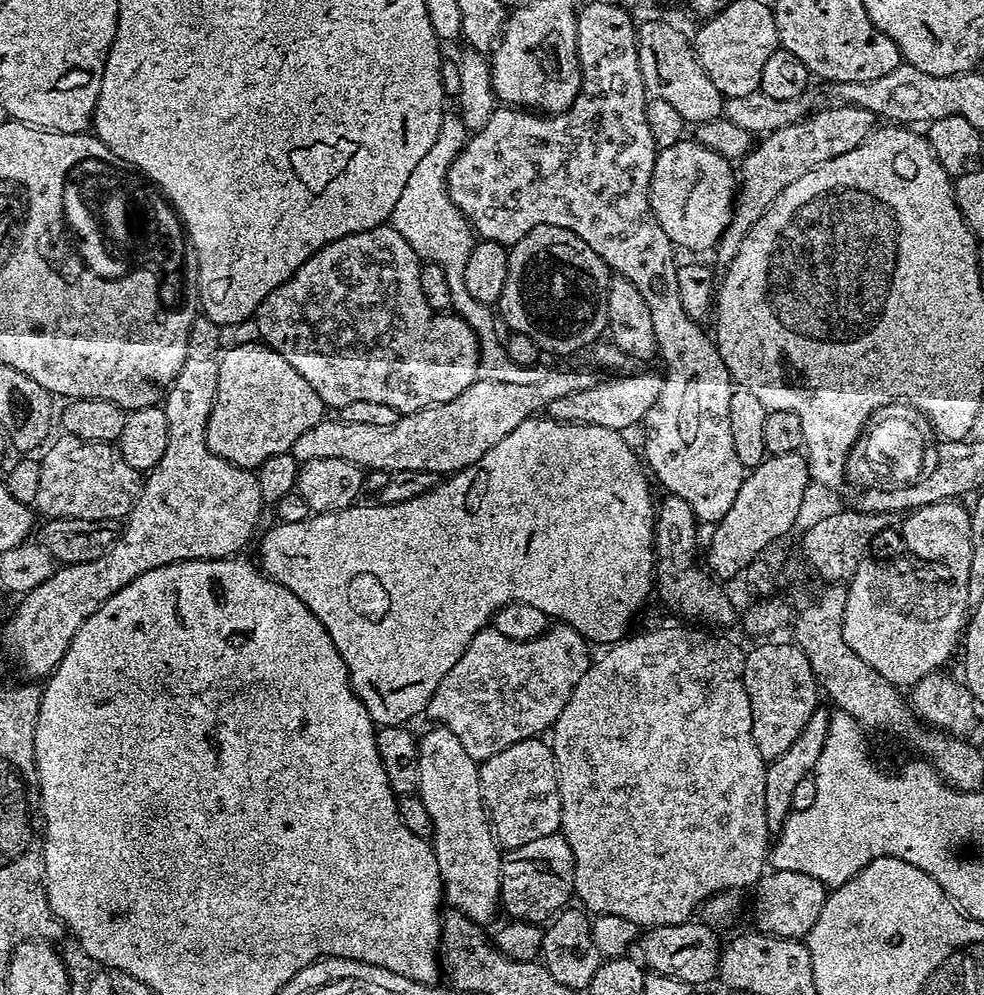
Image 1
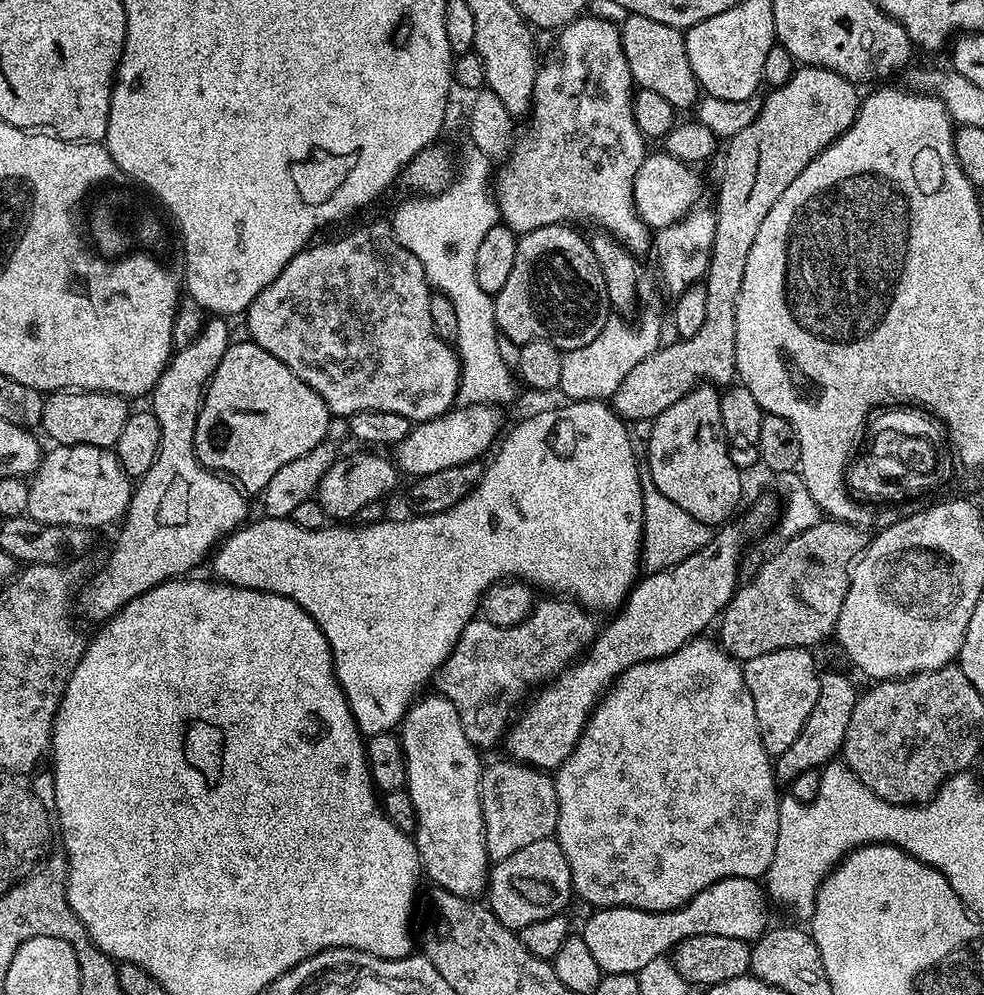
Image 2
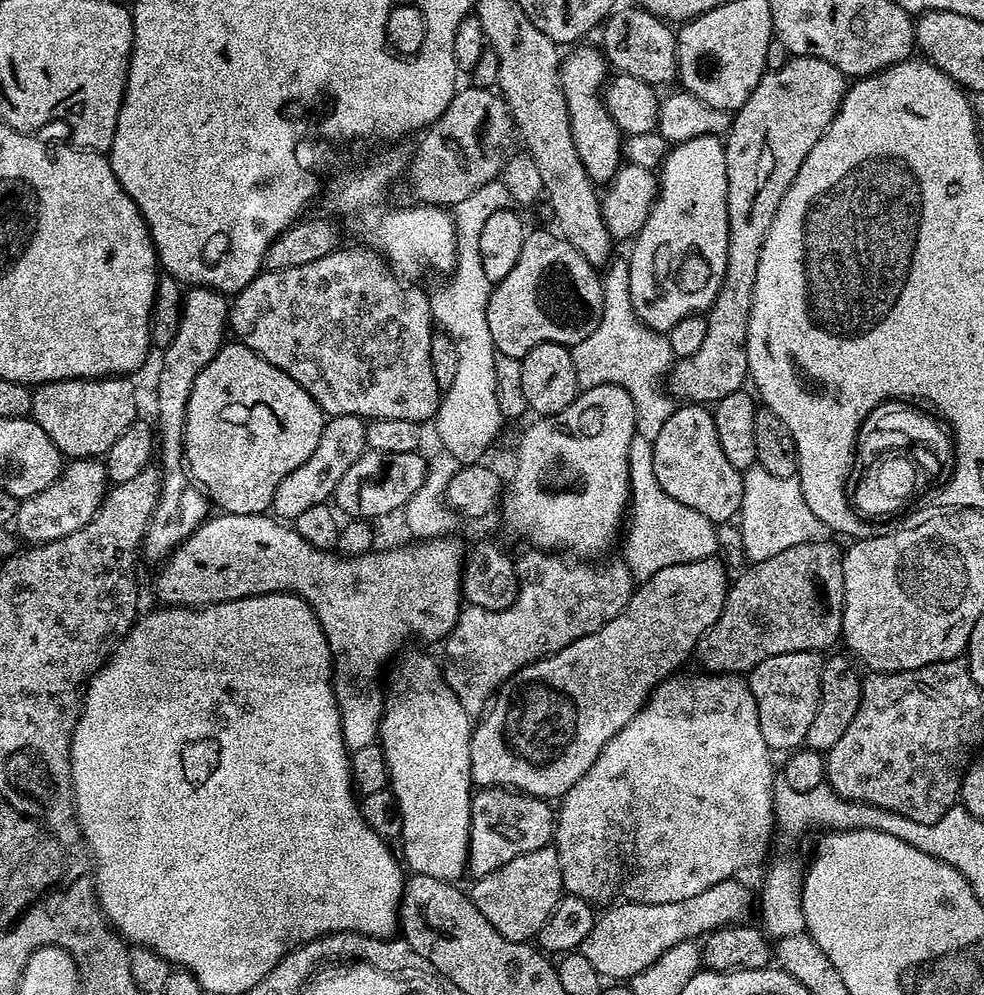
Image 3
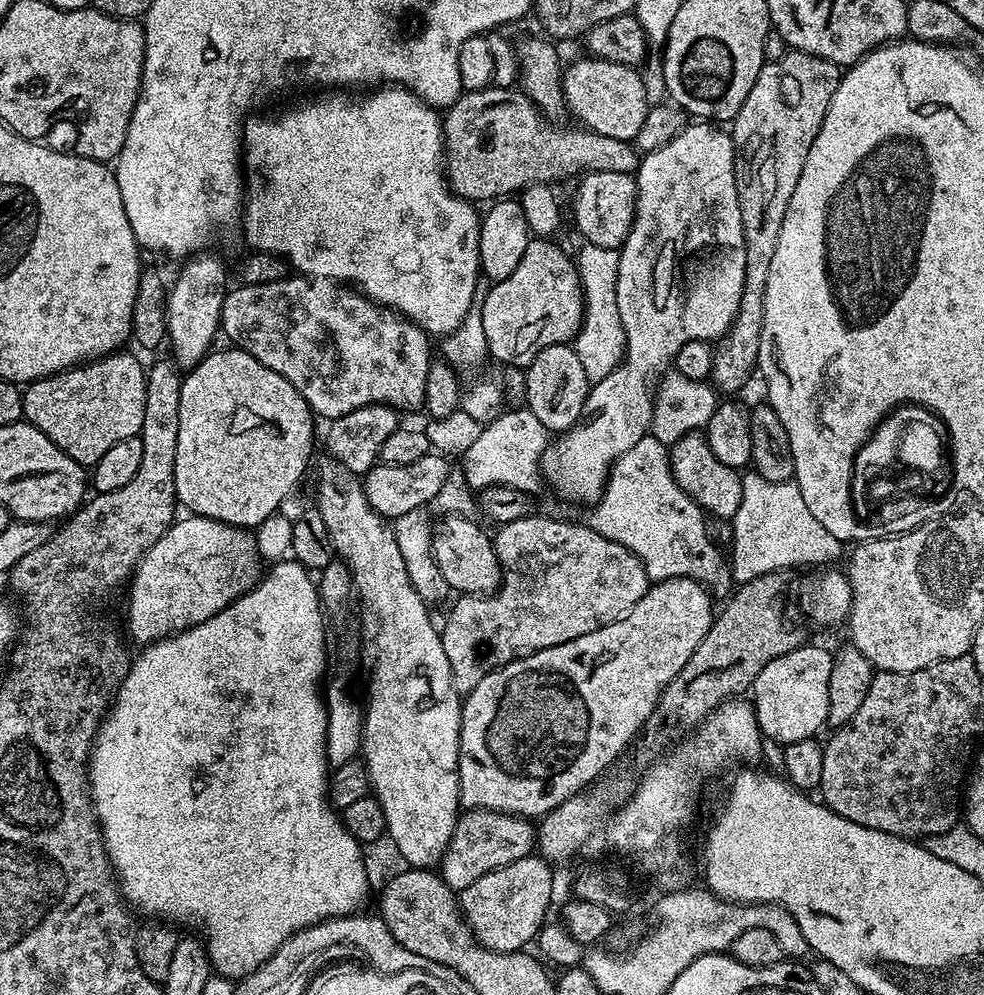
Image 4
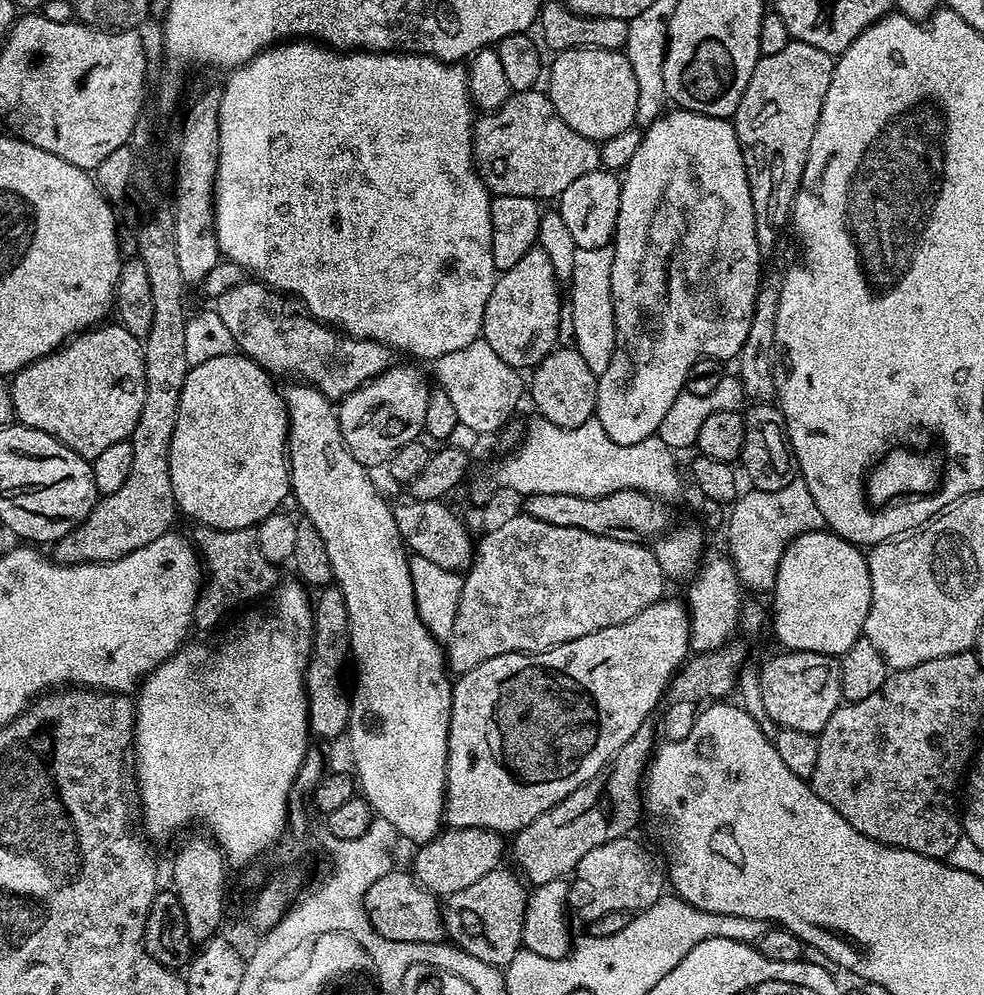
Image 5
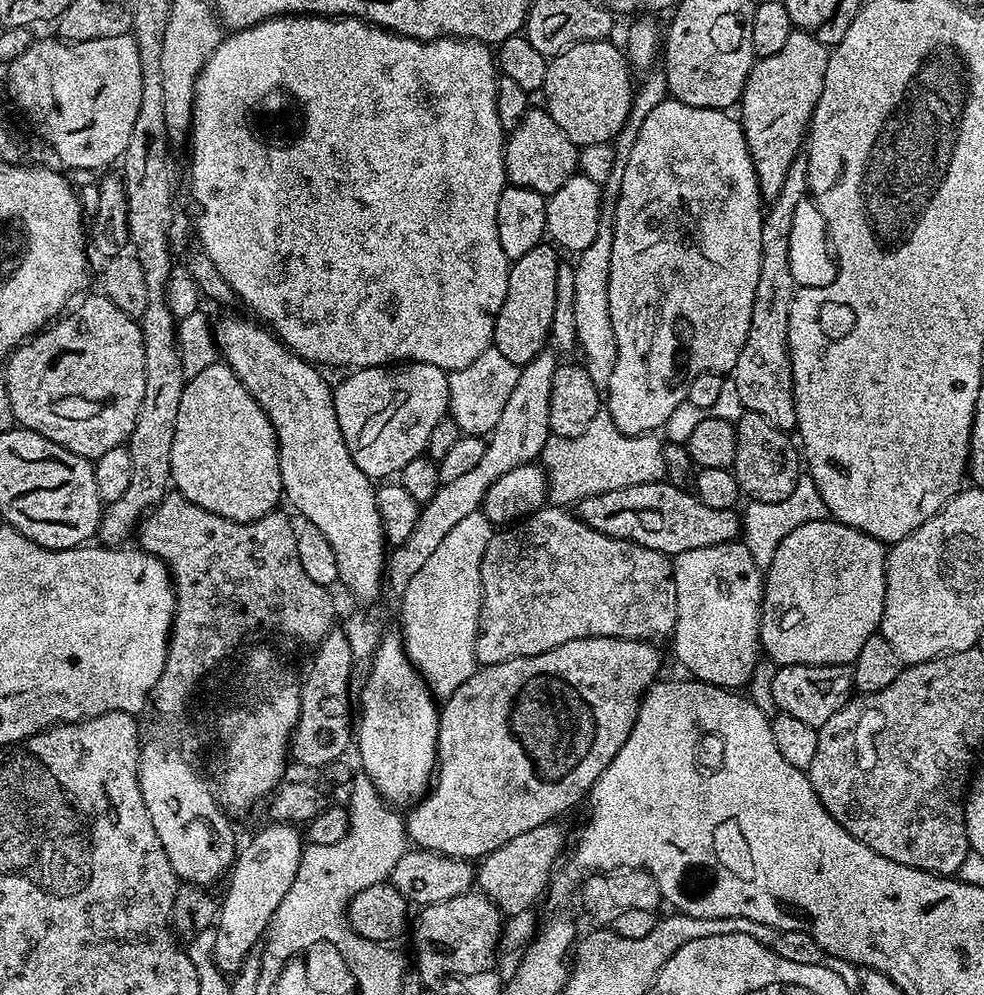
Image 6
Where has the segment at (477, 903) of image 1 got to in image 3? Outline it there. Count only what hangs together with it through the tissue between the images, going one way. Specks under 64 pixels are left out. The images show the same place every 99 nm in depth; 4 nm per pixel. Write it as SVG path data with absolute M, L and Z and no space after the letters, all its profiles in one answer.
M416 652L403 656L391 665L392 673L386 676L384 712L380 716L378 733L378 743L388 767L390 790L402 814L398 844L404 847L403 863L408 863L415 875L456 882L460 875L465 875L468 867L470 806L474 791L470 774L470 738L474 720L466 714L466 710L462 710L462 702L458 702L454 690L450 690L444 680L437 657L435 660L432 656L419 656Z

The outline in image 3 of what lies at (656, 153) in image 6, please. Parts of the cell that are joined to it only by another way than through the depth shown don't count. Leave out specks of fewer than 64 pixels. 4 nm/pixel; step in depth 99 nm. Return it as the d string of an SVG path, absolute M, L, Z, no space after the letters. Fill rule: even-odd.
M703 136L690 138L690 142L682 142L669 151L658 169L658 191L648 220L631 241L632 256L627 257L630 300L637 318L655 332L666 334L689 316L707 313L726 278L730 222L726 210L724 146L725 141L719 136ZM620 385L585 388L574 402L570 402L570 406L566 406L566 410L553 416L536 418L520 440L512 481L507 481L502 493L502 510L504 508L504 520L509 530L516 536L533 540L536 546L563 550L580 558L603 557L603 552L615 540L617 543L630 503L628 455L630 442L635 436L634 402L631 394Z

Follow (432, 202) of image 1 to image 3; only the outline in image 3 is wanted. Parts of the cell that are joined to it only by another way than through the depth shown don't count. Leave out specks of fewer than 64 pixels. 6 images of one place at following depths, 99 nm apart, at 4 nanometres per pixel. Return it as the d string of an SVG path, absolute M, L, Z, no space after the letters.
M497 178L482 186L476 193L470 194L468 198L455 204L454 219L456 222L456 264L448 277L448 284L444 284L430 296L432 305L432 318L439 331L445 332L454 342L458 350L458 370L454 377L453 385L441 395L440 409L435 414L434 425L436 424L436 436L440 439L439 447L443 451L454 454L459 464L475 464L485 459L484 451L496 440L500 432L500 423L504 416L500 413L500 392L496 389L496 360L498 353L494 342L490 338L490 325L486 323L486 306L490 302L490 294L493 284L490 278L486 278L482 271L482 254L478 250L478 242L482 235L484 224L498 210L506 210L512 204L512 195L506 190L503 179Z

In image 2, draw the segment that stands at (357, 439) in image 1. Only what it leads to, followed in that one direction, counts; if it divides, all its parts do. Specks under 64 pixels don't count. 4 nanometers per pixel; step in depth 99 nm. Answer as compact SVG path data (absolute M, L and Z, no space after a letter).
M470 404L456 406L432 420L413 423L410 434L394 445L394 463L401 473L411 478L435 474L438 470L462 466L463 463L479 461L488 447L497 443L500 432L500 412L496 406Z

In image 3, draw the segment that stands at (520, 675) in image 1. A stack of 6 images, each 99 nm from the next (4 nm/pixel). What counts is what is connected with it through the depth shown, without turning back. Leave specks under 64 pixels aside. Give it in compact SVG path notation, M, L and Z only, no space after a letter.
M552 550L532 551L536 552L524 552L520 560L518 556L515 561L516 572L520 575L520 589L518 598L514 598L509 608L495 612L471 606L461 607L458 622L442 641L444 680L450 686L450 690L454 690L458 702L462 702L462 710L466 710L466 714L470 717L479 717L487 709L492 697L515 672L522 670L527 664L553 656L558 650L570 646L570 642L586 638L586 634L594 634L606 622L613 620L632 597L634 581L623 559L577 562Z

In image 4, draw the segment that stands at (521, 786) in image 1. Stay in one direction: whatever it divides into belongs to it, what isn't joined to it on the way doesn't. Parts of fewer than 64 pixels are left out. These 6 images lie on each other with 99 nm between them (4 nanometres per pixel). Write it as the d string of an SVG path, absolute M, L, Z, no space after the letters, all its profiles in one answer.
M469 808L461 811L456 818L454 834L450 846L446 846L444 857L438 865L438 875L444 879L455 893L466 890L473 882L478 882L482 874L510 866L518 858L526 858L534 852L534 828L525 817L511 816L505 812L491 812L485 808Z

